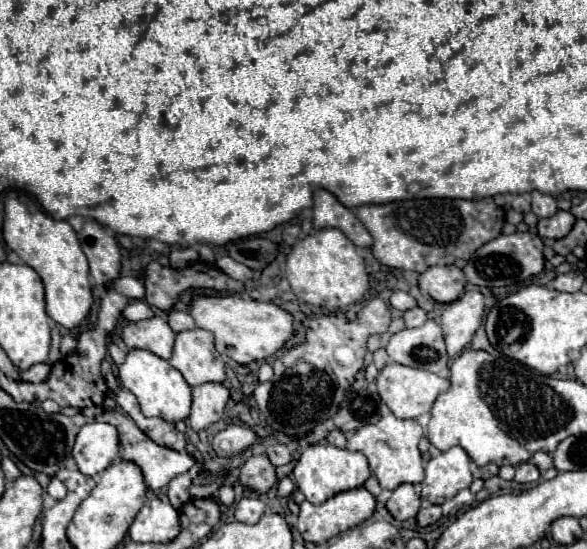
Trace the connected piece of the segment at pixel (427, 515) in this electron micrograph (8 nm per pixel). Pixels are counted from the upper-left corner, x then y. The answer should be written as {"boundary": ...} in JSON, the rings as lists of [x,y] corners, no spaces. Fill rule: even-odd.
{"boundary":[[[423,503],[421,509],[419,509],[419,513],[417,513],[417,525],[419,525],[419,527],[433,525],[439,517],[441,517],[441,507],[439,507],[439,505]]]}

